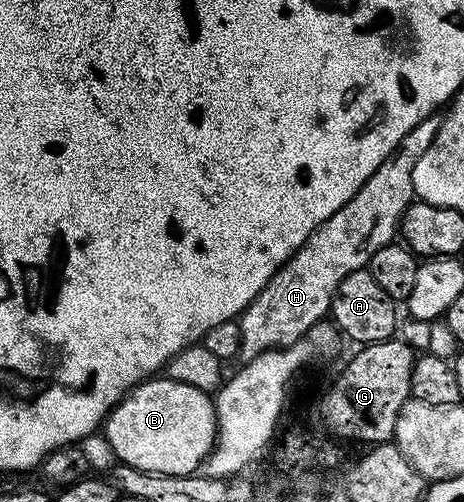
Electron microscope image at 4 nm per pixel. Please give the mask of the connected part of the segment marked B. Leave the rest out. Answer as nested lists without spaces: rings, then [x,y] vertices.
[[[153,376],[147,382],[125,394],[104,419],[102,434],[108,437],[108,446],[125,466],[143,470],[145,474],[173,474],[187,478],[195,475],[208,461],[216,445],[216,407],[213,399],[190,384],[178,384],[167,376]]]

